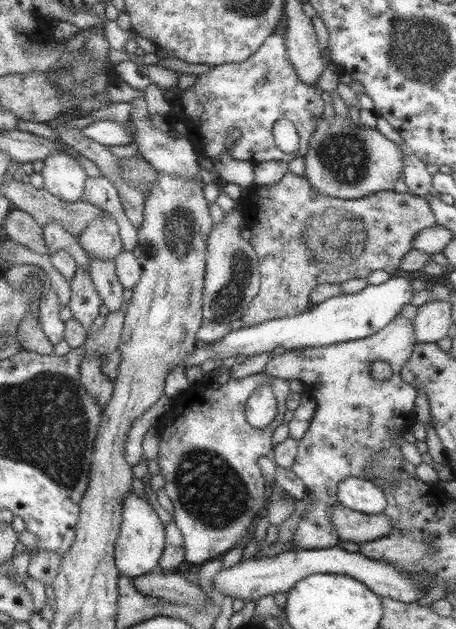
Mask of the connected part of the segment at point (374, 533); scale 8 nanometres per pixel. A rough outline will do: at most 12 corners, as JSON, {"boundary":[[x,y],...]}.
{"boundary":[[337,503],[329,514],[339,542],[367,544],[393,531],[383,512]]}

